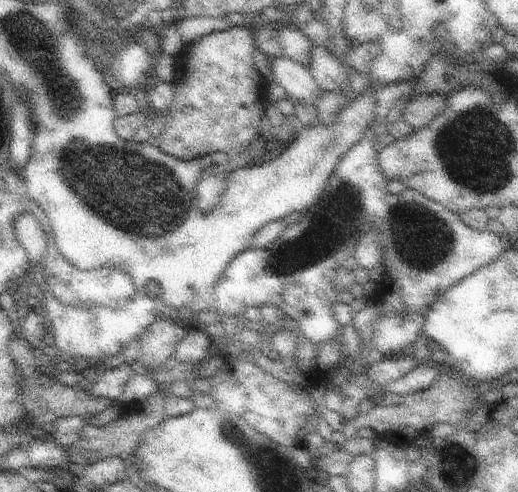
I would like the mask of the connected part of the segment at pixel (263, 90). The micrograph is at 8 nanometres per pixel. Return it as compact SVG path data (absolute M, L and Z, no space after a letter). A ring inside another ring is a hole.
M249 25L231 27L223 33L213 31L183 47L181 55L177 55L171 81L171 105L165 111L149 111L149 117L161 117L163 121L163 131L155 139L155 145L163 153L179 161L205 159L211 153L225 153L227 173L251 165L249 143L259 137L269 101L269 83L257 73L257 65L253 65L253 49L257 49L257 39Z

